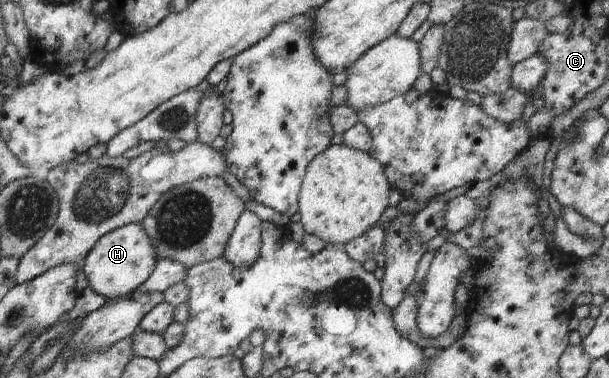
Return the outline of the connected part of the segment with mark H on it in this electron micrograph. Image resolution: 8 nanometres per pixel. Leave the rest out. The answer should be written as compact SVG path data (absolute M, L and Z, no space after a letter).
M130 223L99 238L82 267L90 288L102 297L113 299L138 289L148 280L159 259L143 226L140 226L140 223Z

